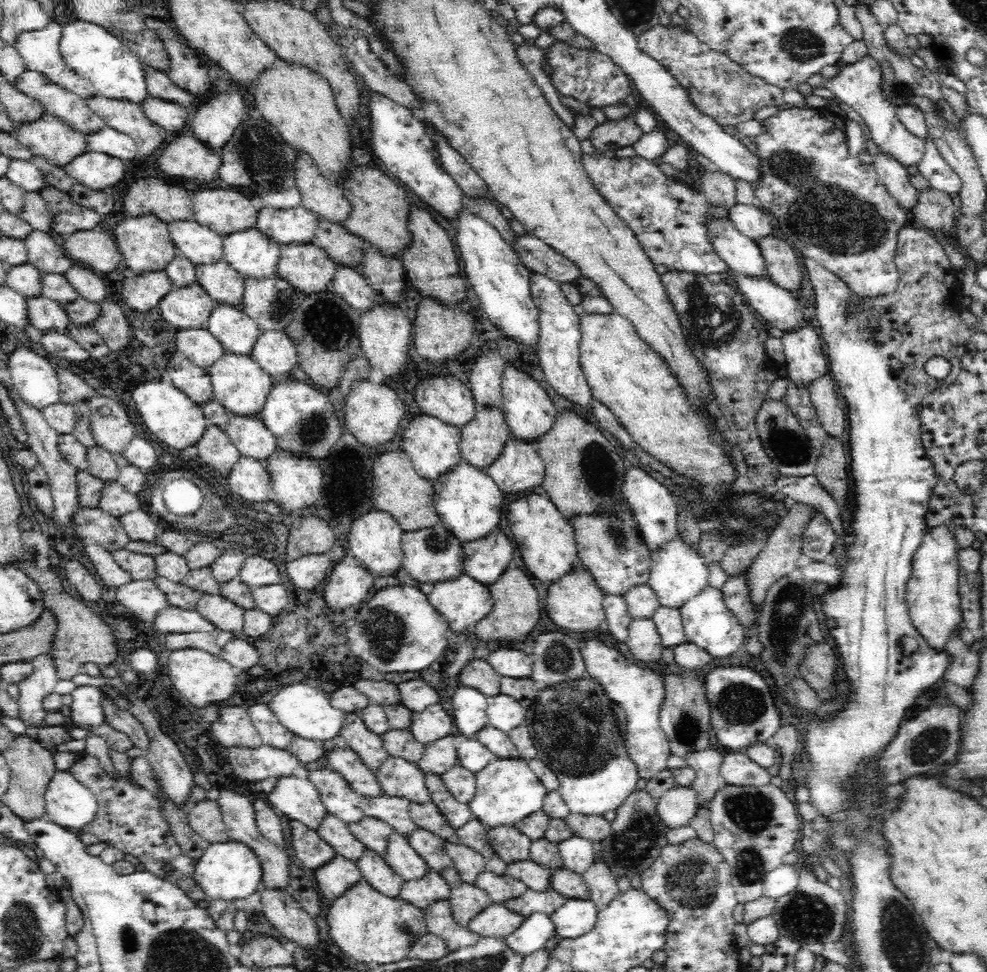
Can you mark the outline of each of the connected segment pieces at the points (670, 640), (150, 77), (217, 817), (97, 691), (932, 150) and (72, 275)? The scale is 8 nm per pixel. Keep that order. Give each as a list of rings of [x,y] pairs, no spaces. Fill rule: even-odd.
[[[659,604],[652,619],[655,622],[663,648],[676,649],[685,642],[684,626],[680,608],[668,608]]]
[[[144,65],[143,68],[147,90],[151,98],[180,104],[180,106],[184,106],[186,109],[195,104],[195,95],[176,86],[167,73],[150,66]]]
[[[204,799],[197,802],[188,812],[188,822],[208,843],[230,841],[230,837],[226,834],[226,826],[223,824],[222,810],[215,800]]]
[[[81,686],[72,690],[71,695],[73,697],[72,703],[72,722],[80,722],[80,724],[74,724],[74,726],[100,726],[100,720],[104,719],[104,710],[102,708],[102,688],[96,686]]]
[[[930,134],[926,136],[924,145],[925,154],[923,162],[918,165],[918,174],[930,181],[930,186],[936,190],[948,194],[958,192],[963,185],[962,179],[940,155]]]
[[[73,264],[63,275],[80,297],[94,303],[106,298],[106,286],[104,286],[106,283],[102,282],[102,278],[92,272],[92,269]]]

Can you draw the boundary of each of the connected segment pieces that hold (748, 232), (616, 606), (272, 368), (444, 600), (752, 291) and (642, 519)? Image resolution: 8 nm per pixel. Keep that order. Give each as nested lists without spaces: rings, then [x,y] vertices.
[[[736,203],[729,208],[729,219],[744,236],[756,241],[772,234],[771,215],[760,206]]]
[[[604,594],[602,604],[605,610],[603,626],[610,631],[614,643],[626,643],[629,638],[630,621],[633,618],[628,614],[625,598],[615,594]]]
[[[285,331],[260,333],[251,357],[273,380],[290,380],[290,372],[299,366],[297,344]]]
[[[465,573],[454,580],[434,582],[434,590],[428,594],[427,599],[442,616],[445,616],[446,622],[450,626],[450,636],[470,630],[472,626],[475,626],[479,620],[482,620],[491,611],[494,604],[489,587],[480,584]]]
[[[729,269],[725,275],[731,284],[746,298],[746,303],[754,310],[768,327],[783,332],[796,330],[808,321],[796,308],[795,295],[786,291],[764,276],[742,276],[740,272]]]
[[[630,466],[628,472],[622,476],[622,491],[626,498],[626,503],[630,505],[634,521],[638,525],[644,545],[652,553],[658,546],[667,544],[671,538],[676,537],[679,533],[677,530],[678,502],[670,493],[666,486],[656,482],[652,476],[648,476],[642,467]]]

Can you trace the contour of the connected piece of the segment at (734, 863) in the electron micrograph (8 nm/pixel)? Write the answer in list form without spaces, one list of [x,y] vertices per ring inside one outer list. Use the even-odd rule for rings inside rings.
[[[772,784],[762,787],[745,785],[724,785],[710,800],[710,820],[714,829],[714,847],[716,847],[731,868],[731,883],[737,893],[740,904],[758,900],[763,895],[763,882],[766,874],[782,864],[782,857],[794,848],[802,828],[796,803],[790,802],[786,794]]]

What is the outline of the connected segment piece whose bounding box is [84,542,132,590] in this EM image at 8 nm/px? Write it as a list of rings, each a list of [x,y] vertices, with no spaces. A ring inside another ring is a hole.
[[[87,542],[88,546],[85,556],[94,564],[96,568],[96,576],[102,580],[106,587],[116,590],[124,584],[130,584],[132,578],[126,573],[121,566],[113,559],[112,554],[103,550],[100,546],[93,542]]]

